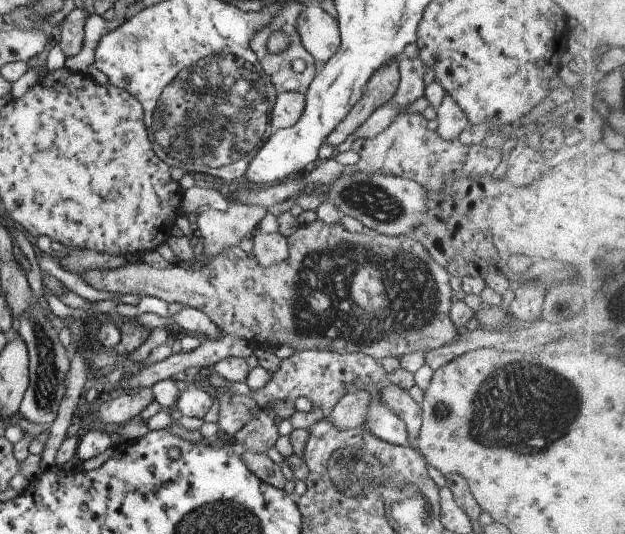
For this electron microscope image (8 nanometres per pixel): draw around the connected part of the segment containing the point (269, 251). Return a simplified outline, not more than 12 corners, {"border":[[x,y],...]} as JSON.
{"border":[[257,230],[252,257],[272,267],[288,257],[288,242],[278,232]]}

